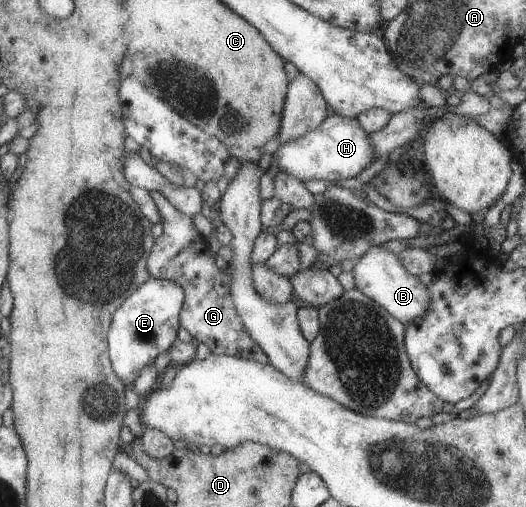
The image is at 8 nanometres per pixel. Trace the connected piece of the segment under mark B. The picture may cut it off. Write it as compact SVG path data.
M375 246L364 256L354 262L353 275L356 288L369 299L377 302L382 309L404 327L414 323L414 319L422 319L426 311L430 311L430 291L418 276L412 275L400 263L398 254L391 253L384 247Z

